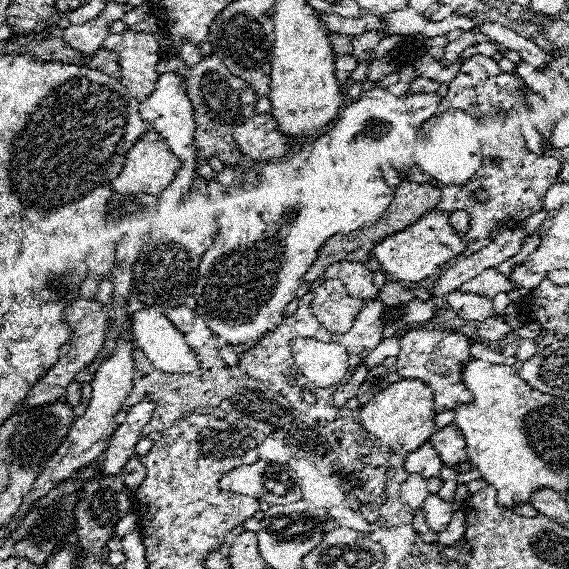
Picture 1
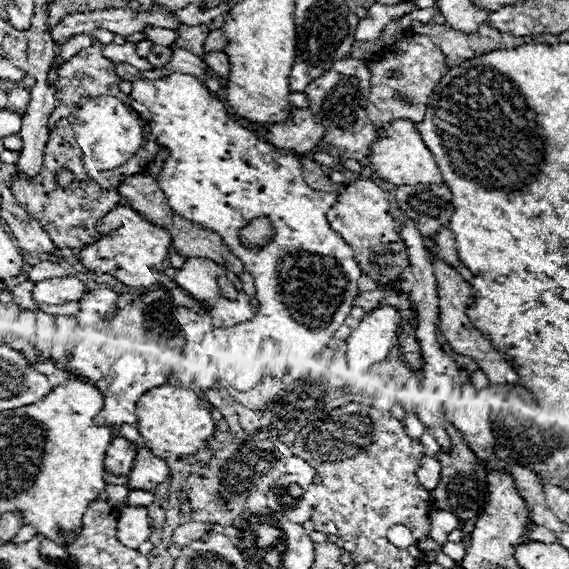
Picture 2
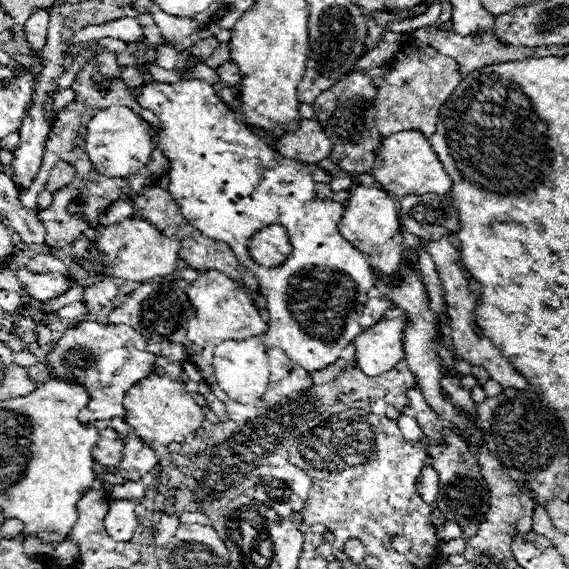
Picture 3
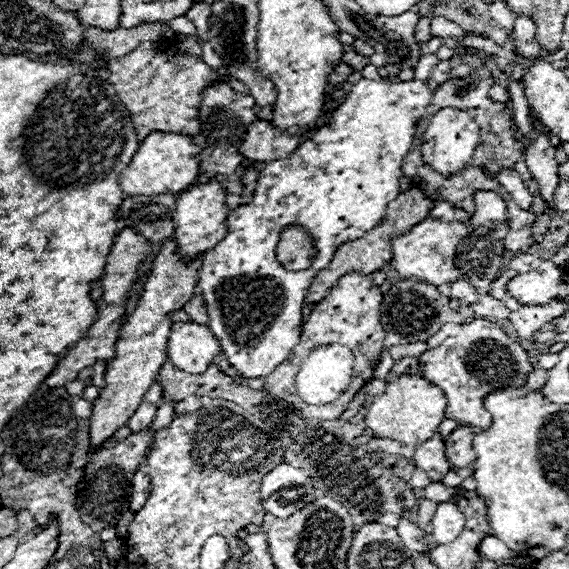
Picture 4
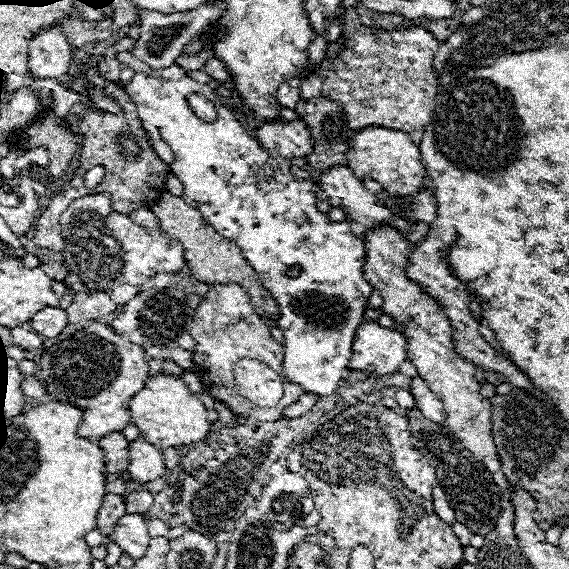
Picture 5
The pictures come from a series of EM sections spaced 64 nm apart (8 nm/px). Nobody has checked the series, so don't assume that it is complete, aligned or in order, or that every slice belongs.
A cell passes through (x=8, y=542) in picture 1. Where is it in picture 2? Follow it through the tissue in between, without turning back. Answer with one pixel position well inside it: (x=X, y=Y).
(x=541, y=534)

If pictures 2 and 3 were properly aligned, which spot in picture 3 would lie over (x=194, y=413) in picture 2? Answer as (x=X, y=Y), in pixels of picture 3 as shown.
(x=183, y=403)

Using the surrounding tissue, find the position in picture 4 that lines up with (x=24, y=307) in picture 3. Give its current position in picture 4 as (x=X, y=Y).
(x=544, y=307)

